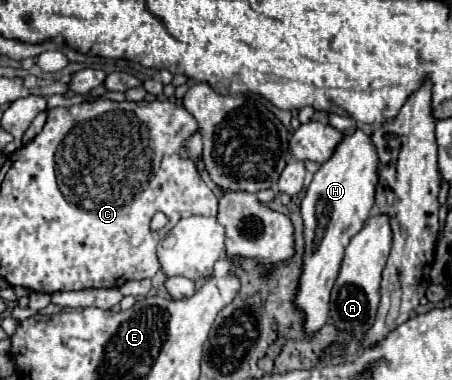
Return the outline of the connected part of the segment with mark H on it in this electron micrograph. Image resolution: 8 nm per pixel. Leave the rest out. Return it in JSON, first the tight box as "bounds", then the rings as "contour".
{"bounds":[295,129,379,335],"contour":[[[355,129],[355,133],[343,135],[333,155],[313,175],[313,181],[301,201],[301,215],[305,223],[305,257],[295,305],[307,315],[305,331],[309,335],[313,335],[325,325],[329,311],[329,295],[339,275],[343,251],[349,245],[351,237],[357,235],[365,221],[371,217],[375,203],[375,187],[379,181],[377,163],[379,157],[371,135],[363,129]]]}

